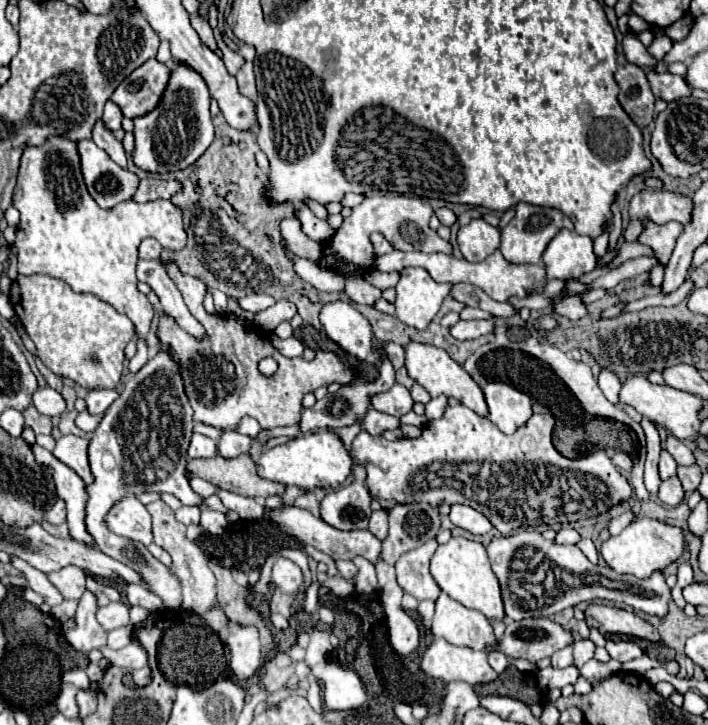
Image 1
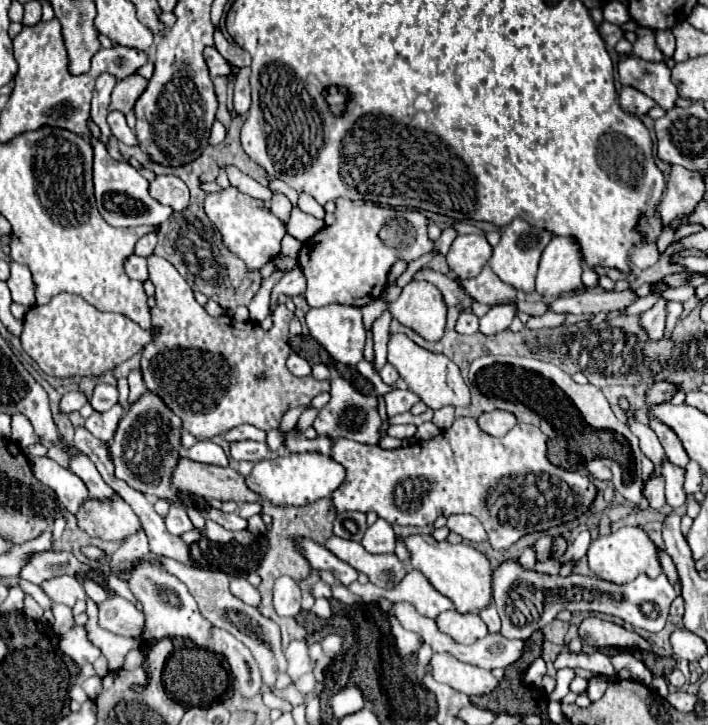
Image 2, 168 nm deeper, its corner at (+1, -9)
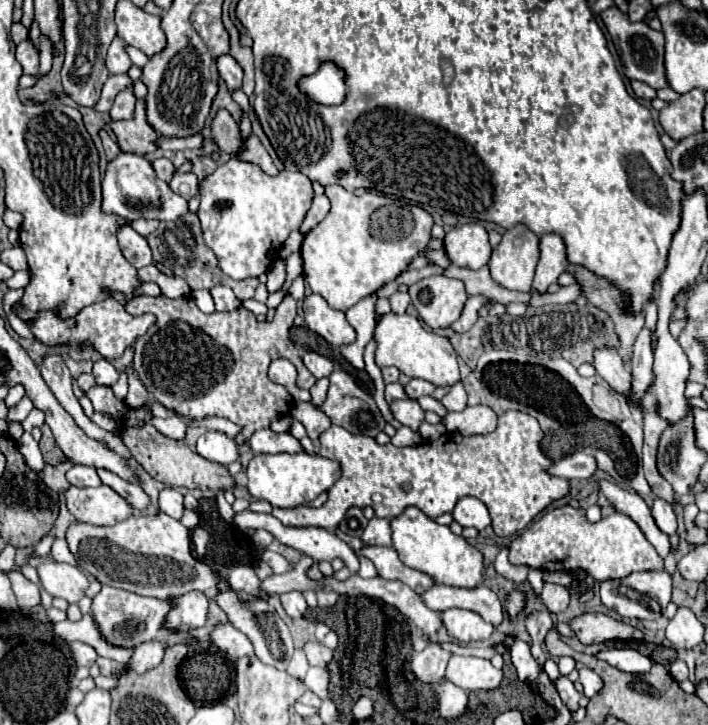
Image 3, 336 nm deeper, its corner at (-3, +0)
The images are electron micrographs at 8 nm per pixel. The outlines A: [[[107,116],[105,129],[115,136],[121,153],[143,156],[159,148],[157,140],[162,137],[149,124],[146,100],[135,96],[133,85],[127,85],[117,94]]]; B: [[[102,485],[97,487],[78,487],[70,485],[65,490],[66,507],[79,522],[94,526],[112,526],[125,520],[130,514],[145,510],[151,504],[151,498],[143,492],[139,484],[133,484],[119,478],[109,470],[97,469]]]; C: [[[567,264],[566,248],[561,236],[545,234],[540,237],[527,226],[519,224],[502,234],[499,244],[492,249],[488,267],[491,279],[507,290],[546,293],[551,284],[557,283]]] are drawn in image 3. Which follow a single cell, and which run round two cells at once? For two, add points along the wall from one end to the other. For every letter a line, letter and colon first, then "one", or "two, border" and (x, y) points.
A: two, border (138, 98), (129, 117), (125, 119), (109, 119)
B: two, border (102, 485), (108, 485), (135, 511)
C: two, border (540, 237), (538, 239), (538, 260), (531, 282), (533, 289)

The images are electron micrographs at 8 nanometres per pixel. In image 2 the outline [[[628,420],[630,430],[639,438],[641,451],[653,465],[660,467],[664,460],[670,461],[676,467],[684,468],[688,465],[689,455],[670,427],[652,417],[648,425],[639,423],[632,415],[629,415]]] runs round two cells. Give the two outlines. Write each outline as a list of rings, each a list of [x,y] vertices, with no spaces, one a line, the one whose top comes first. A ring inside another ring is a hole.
[[[629,415],[628,420],[630,430],[639,438],[641,451],[653,462],[653,465],[660,467],[660,464],[663,464],[666,460],[667,454],[665,454],[656,433],[648,425],[639,423],[632,415]]]
[[[650,417],[648,427],[651,427],[652,431],[656,433],[659,441],[667,454],[666,460],[671,464],[675,464],[676,467],[684,468],[689,463],[689,455],[685,451],[681,441],[679,441],[677,435],[670,427],[660,423],[658,419]]]

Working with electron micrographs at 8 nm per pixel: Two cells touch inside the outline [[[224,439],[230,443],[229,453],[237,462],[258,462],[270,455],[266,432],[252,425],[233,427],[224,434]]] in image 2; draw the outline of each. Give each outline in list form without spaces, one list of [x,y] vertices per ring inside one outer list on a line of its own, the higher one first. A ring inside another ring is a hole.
[[[244,424],[233,427],[233,429],[227,431],[227,433],[224,434],[224,439],[229,443],[245,440],[266,442],[266,432],[252,425]]]
[[[245,440],[230,443],[230,445],[229,453],[237,462],[258,462],[270,455],[266,442]]]

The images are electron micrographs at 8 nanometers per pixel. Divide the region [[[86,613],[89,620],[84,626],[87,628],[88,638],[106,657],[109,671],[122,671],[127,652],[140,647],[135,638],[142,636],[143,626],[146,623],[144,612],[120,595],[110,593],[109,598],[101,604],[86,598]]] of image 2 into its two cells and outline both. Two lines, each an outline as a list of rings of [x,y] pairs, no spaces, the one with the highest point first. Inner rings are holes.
[[[110,593],[105,602],[98,604],[98,625],[112,634],[137,638],[142,636],[146,618],[134,603]]]
[[[86,598],[86,613],[89,620],[84,626],[87,628],[88,638],[106,657],[109,671],[122,671],[125,655],[140,647],[140,643],[134,638],[118,636],[108,630],[103,630],[98,625],[98,603],[90,598]]]

